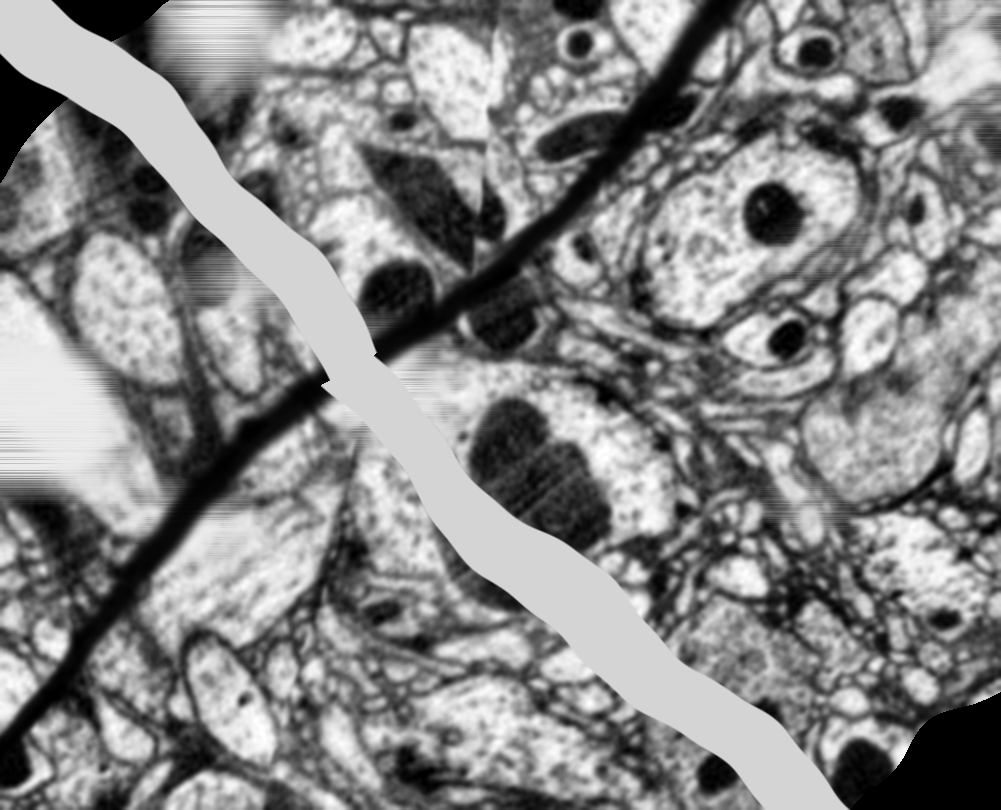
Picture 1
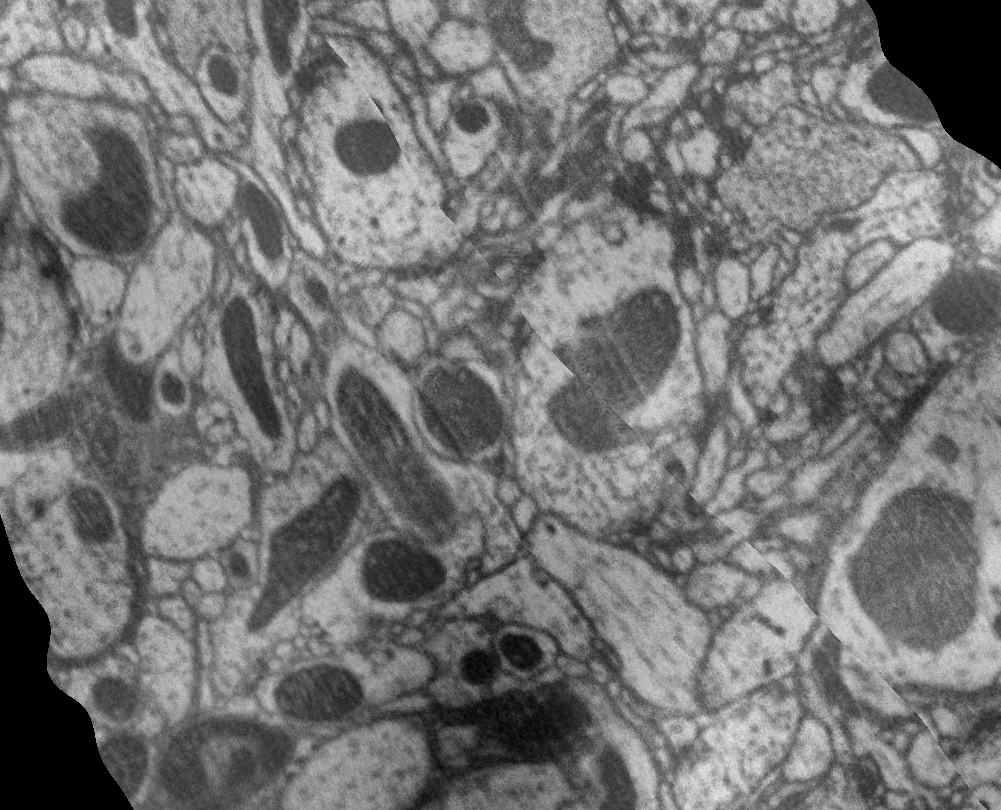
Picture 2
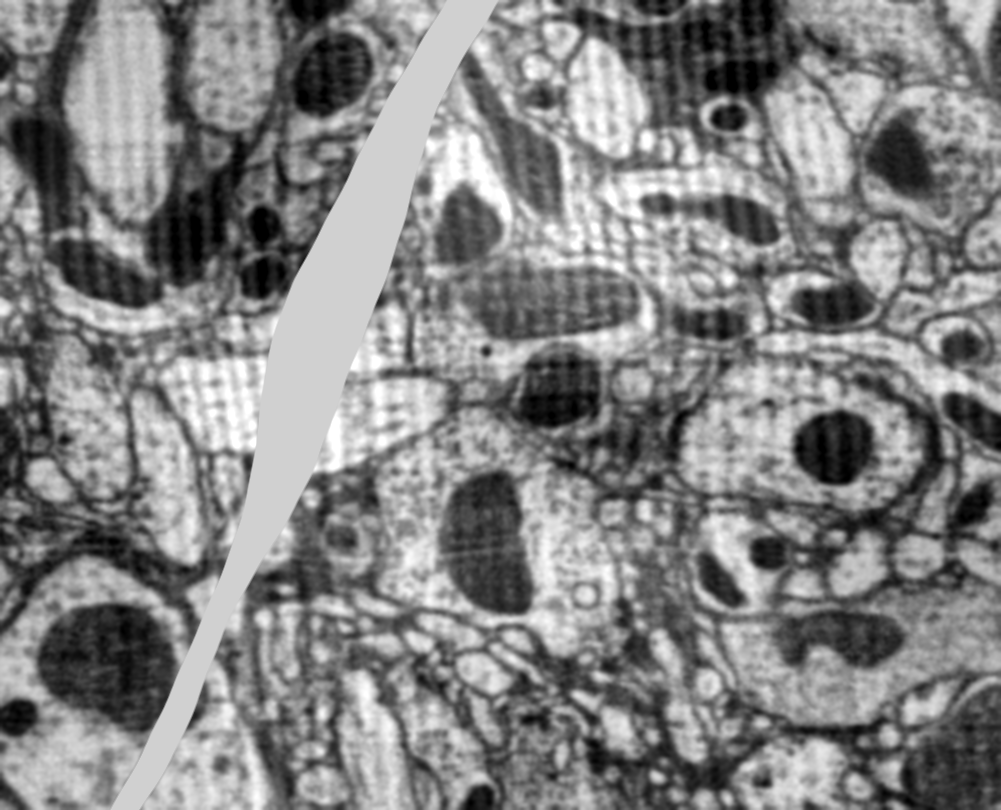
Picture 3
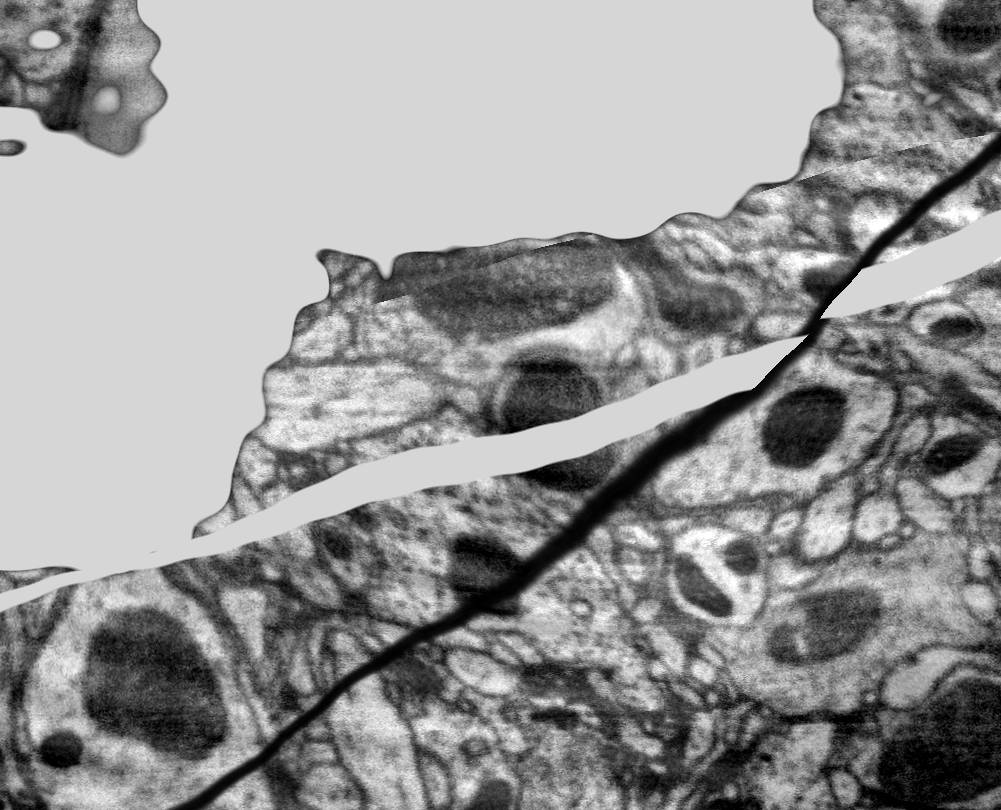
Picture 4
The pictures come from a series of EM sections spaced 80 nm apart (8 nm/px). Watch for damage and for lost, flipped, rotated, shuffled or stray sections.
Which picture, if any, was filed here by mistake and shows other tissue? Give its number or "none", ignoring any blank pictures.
none

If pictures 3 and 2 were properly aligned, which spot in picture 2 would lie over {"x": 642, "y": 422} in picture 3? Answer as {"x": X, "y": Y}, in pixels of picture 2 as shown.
{"x": 432, "y": 303}

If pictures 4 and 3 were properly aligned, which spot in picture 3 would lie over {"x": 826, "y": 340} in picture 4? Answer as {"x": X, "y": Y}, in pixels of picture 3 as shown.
{"x": 840, "y": 361}

